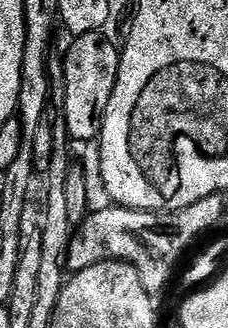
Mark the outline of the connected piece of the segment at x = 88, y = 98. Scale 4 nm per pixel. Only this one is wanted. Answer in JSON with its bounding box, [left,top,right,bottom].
[63,31,121,144]

